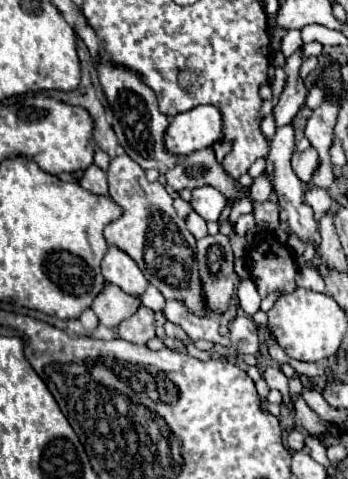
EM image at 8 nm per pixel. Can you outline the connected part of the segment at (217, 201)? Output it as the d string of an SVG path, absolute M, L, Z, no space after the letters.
M199 187L199 189L193 189L191 207L205 221L217 221L219 213L225 207L225 197L213 187Z

